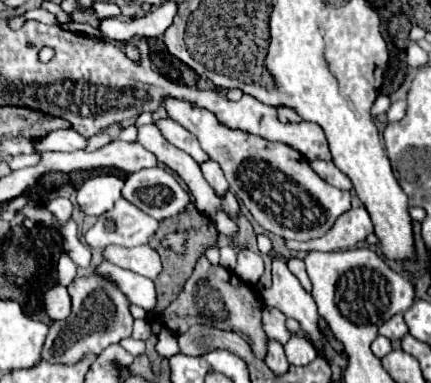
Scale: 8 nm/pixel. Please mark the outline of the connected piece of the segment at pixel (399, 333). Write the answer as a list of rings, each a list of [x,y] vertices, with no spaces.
[[[393,315],[385,325],[379,327],[379,335],[387,337],[389,341],[401,341],[407,335],[407,325],[403,321],[403,315]]]

